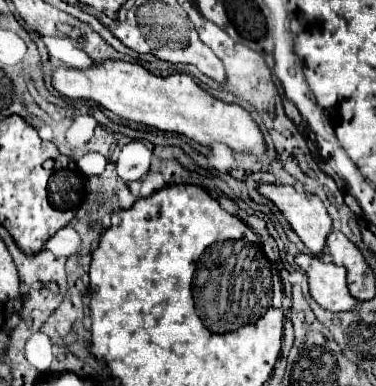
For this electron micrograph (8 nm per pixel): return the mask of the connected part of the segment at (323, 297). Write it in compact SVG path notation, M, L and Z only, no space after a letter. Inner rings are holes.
M297 253L295 263L309 277L311 297L327 311L351 311L357 305L357 299L351 297L345 281L345 267L339 267L331 261L323 261L317 255Z

